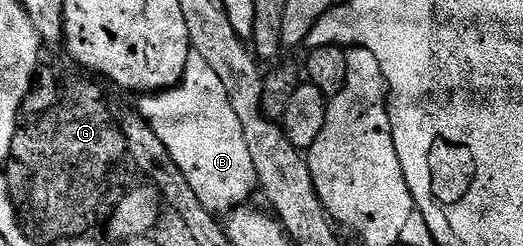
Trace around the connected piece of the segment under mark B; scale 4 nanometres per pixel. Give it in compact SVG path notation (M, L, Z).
M192 54L188 58L188 66L180 83L161 94L143 95L139 100L142 101L136 106L136 112L150 124L160 142L168 146L168 154L172 154L176 166L183 171L188 186L192 187L196 198L199 198L206 208L232 210L249 201L247 199L258 188L256 166L253 165L240 118L236 118L236 110L232 110L232 102L228 102L228 90L224 90L220 78L216 78L216 70L212 70L212 66L204 62L204 58Z

